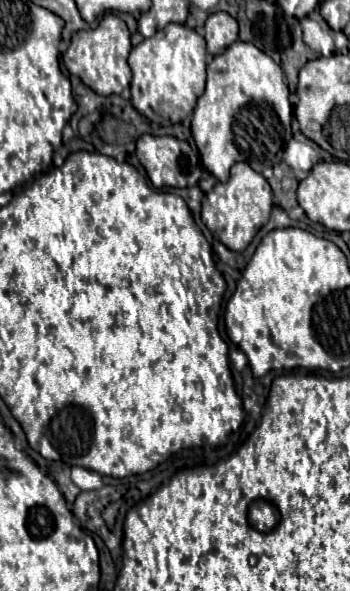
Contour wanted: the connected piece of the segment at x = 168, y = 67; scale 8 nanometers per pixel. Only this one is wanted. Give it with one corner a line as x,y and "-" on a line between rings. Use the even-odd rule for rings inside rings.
170,23
152,38
142,40
130,52
132,106
150,122
160,126
178,124
188,118
206,84
206,42
185,24

